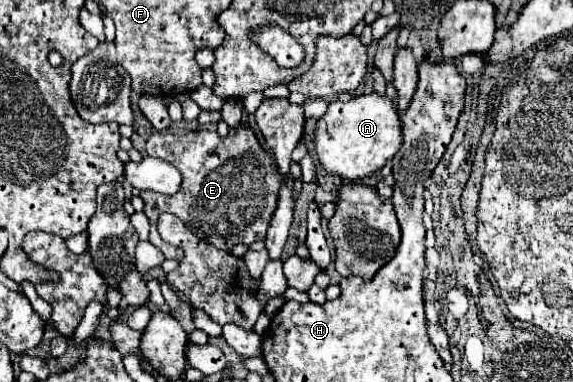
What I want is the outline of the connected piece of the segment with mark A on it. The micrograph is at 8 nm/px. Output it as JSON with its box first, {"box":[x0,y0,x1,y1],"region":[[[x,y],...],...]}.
{"box":[315,93,401,181],"region":[[[377,93],[351,97],[349,101],[333,101],[327,113],[315,127],[315,151],[323,169],[331,175],[339,175],[343,181],[359,181],[375,171],[381,171],[385,163],[401,147],[401,121],[397,109],[389,97]]]}

